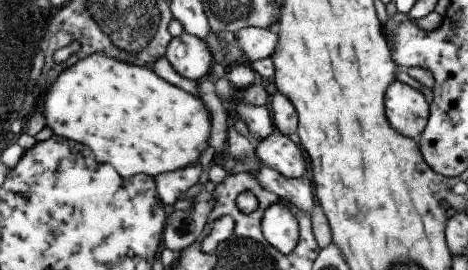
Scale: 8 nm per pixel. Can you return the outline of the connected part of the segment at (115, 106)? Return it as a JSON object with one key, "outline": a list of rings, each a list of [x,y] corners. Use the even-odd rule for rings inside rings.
{"outline":[[[93,53],[93,55],[85,57],[85,59],[81,59],[79,63],[75,63],[73,67],[67,67],[67,69],[57,77],[57,81],[47,89],[47,93],[45,93],[43,101],[41,101],[40,111],[41,115],[43,115],[43,119],[45,119],[45,125],[53,131],[55,136],[87,145],[87,147],[91,148],[91,151],[93,151],[99,163],[111,163],[117,170],[117,173],[125,180],[137,174],[147,174],[154,178],[162,173],[171,173],[178,169],[185,169],[185,167],[189,167],[189,165],[193,165],[193,163],[200,163],[199,159],[201,154],[209,147],[211,114],[201,98],[197,99],[197,97],[193,97],[191,93],[187,93],[187,91],[183,91],[183,89],[179,89],[179,87],[167,83],[165,79],[159,77],[151,68],[131,65],[131,63],[125,63],[124,61],[117,61],[117,59],[111,59],[111,57],[103,55],[103,53]]]}

